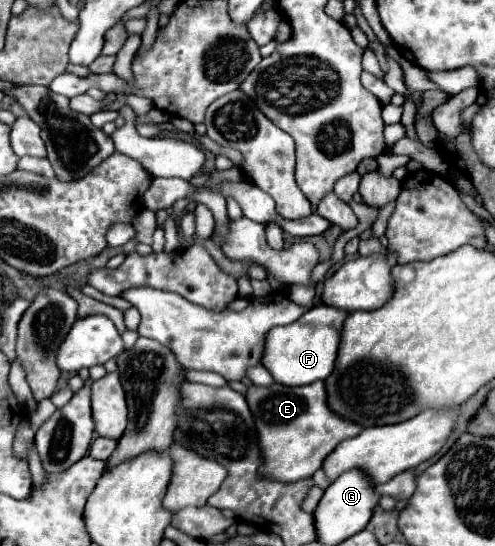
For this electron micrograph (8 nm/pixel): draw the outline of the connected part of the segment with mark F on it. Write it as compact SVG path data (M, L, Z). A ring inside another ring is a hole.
M314 306L304 316L288 326L272 328L264 338L262 364L272 374L274 382L282 386L304 386L316 380L326 380L334 368L340 330L346 320L346 312L330 306Z

